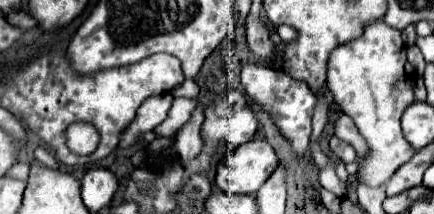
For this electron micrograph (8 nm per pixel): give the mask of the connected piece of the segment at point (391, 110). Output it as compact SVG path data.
M383 20L367 24L361 38L335 48L329 56L327 80L335 104L343 114L353 118L369 146L369 156L359 160L357 180L367 186L381 186L389 182L395 170L415 154L403 138L399 124L401 114L415 100L415 72L407 62L407 46L401 40L401 30L391 28Z

